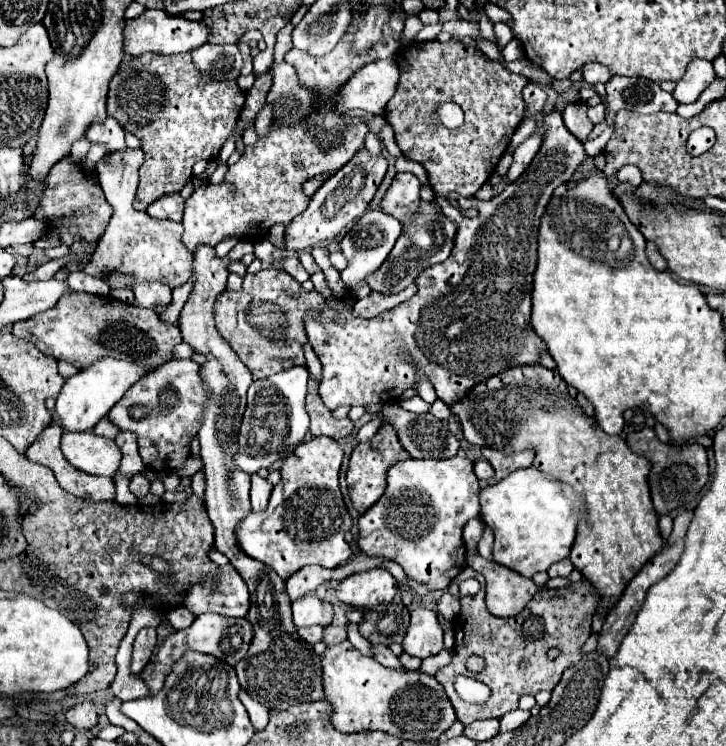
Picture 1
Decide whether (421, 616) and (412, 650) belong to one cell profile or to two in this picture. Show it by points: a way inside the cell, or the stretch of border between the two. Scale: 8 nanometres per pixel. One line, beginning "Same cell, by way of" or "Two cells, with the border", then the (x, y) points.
Same cell, by way of (421, 632)

